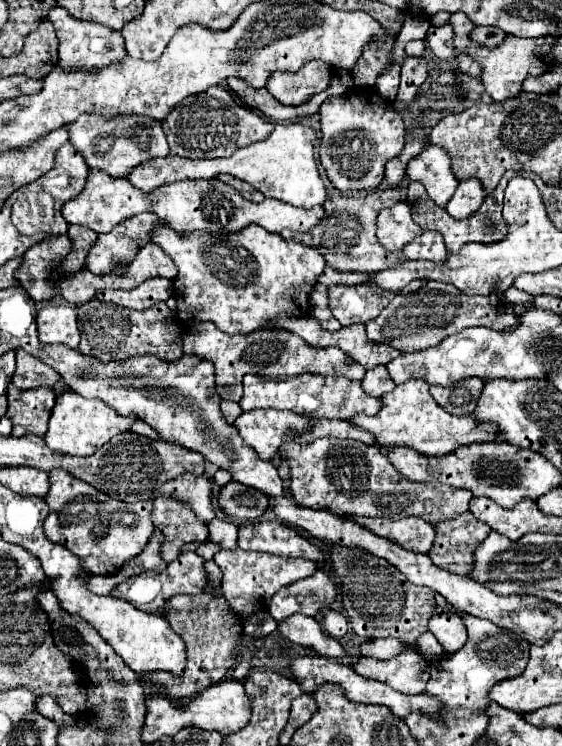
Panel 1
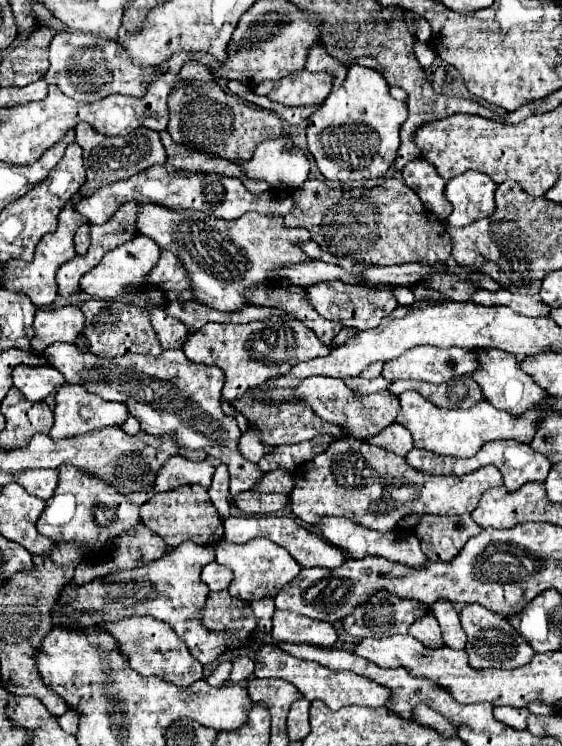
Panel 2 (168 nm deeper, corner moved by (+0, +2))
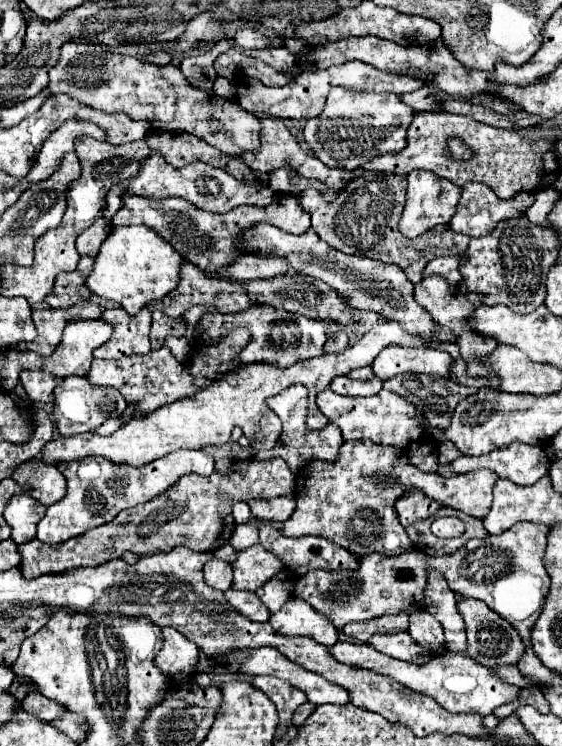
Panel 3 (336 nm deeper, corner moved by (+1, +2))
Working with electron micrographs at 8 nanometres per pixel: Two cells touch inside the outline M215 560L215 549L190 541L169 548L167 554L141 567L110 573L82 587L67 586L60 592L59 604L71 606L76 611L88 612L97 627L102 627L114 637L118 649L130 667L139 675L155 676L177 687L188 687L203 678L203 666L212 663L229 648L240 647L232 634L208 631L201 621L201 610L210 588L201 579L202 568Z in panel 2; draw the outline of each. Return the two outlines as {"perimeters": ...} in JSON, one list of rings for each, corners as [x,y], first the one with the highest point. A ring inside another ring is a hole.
{"perimeters":[[[[190,541],[169,548],[167,554],[141,567],[110,573],[82,587],[67,586],[60,592],[59,604],[71,606],[76,611],[95,610],[106,620],[130,616],[150,616],[168,623],[178,637],[186,643],[188,651],[200,664],[206,665],[219,658],[229,648],[240,647],[232,634],[208,631],[201,621],[201,610],[210,588],[201,579],[202,568],[215,560],[215,549]]],[[[88,610],[97,627],[102,627],[114,637],[118,649],[124,655],[130,667],[139,675],[155,676],[177,687],[188,687],[203,678],[203,664],[194,658],[186,643],[178,637],[168,623],[150,616],[130,616],[123,619],[106,620],[102,613]]]]}

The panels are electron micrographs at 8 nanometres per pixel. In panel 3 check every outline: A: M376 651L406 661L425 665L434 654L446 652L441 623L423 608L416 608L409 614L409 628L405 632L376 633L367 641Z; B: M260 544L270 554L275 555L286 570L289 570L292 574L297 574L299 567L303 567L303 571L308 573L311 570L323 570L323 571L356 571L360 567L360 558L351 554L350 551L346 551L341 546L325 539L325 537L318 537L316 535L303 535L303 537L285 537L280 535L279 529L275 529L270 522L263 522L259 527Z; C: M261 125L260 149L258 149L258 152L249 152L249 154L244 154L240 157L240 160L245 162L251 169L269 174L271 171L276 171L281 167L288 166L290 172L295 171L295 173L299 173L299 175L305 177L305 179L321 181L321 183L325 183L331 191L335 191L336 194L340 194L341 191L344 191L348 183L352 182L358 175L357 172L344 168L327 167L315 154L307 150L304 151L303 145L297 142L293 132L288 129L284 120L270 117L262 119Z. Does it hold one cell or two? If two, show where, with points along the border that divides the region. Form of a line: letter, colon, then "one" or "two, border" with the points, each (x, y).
A: two, border (407, 630), (410, 636), (433, 654)
B: one
C: one

